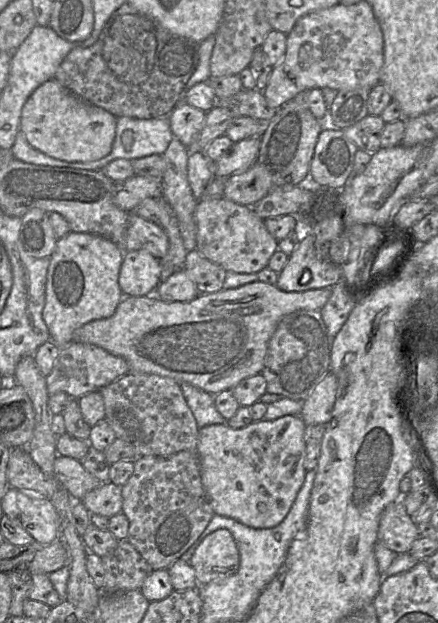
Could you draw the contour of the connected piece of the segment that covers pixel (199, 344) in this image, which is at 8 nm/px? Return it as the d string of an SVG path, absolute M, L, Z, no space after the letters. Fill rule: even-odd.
M261 281L250 282L245 285L232 289L221 289L214 293L199 294L193 300L188 302L181 301L165 301L156 296L154 293L146 296L130 296L124 298L118 304L115 313L103 319L97 319L90 321L80 328L78 328L74 334L74 341L84 342L99 346L106 351L124 358L130 368L129 373L146 373L155 374L164 377L169 377L177 381L178 383L189 383L195 387L204 390L212 395L216 395L224 390L232 390L240 381L245 378L261 374L264 361L268 349L269 341L274 334L280 320L297 310L320 310L328 301L332 293L332 287L311 289L302 292L286 292L279 289L275 284L268 284Z

